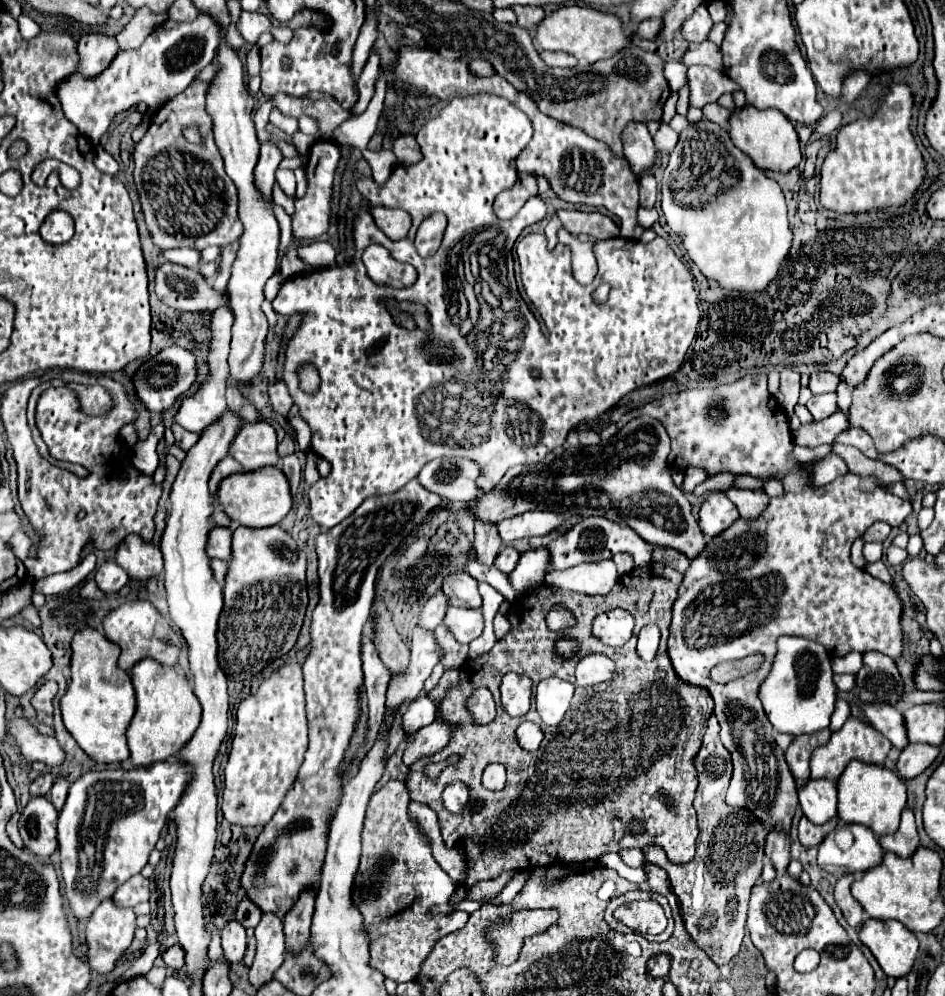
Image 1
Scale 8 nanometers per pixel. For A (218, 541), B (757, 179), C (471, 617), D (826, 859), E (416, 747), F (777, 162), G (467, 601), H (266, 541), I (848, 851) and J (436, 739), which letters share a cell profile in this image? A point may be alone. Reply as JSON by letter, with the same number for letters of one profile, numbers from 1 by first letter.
{"A":1,"B":2,"C":3,"D":4,"E":5,"F":6,"G":7,"H":8,"I":4,"J":5}

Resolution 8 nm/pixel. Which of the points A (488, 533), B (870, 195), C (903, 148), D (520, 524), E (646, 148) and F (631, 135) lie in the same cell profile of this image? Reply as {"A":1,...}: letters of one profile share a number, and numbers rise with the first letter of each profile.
{"A":1,"B":2,"C":2,"D":3,"E":4,"F":4}

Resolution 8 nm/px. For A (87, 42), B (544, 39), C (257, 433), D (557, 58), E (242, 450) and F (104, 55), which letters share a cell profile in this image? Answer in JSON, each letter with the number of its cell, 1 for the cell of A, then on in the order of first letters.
{"A":1,"B":2,"C":3,"D":4,"E":3,"F":1}

